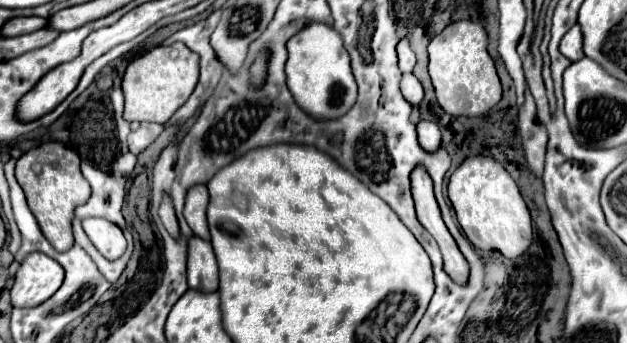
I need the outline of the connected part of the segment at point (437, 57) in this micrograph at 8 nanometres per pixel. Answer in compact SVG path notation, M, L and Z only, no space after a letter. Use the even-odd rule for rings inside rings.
M455 21L435 35L429 43L429 75L439 105L453 117L481 117L501 99L501 83L487 53L487 31L481 23Z

